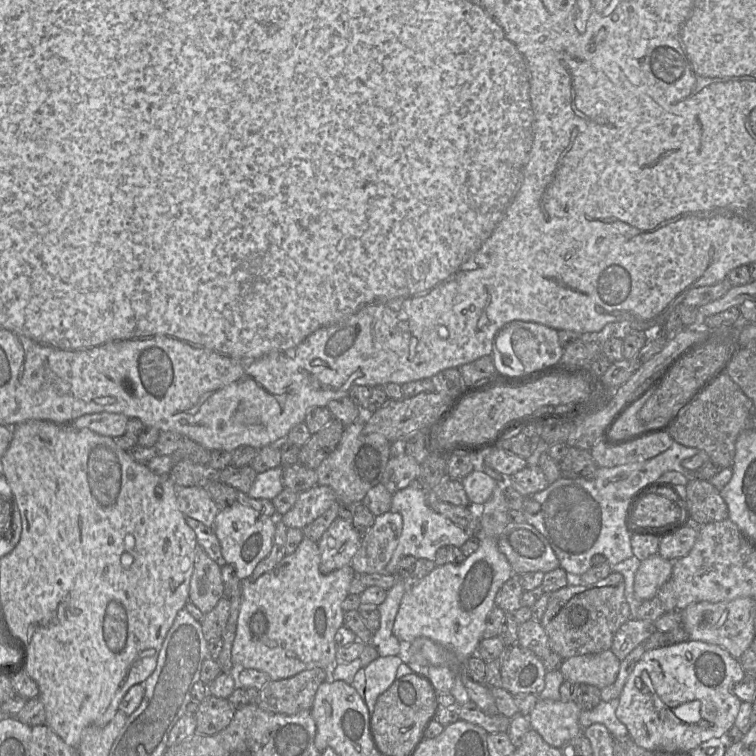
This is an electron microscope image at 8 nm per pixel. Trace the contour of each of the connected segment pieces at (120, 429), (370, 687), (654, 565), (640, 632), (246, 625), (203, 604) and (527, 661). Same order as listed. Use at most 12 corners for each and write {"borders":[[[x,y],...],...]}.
{"borders":[[[121,413],[82,415],[71,424],[116,438],[126,433]],[[379,656],[364,667],[369,715],[377,698],[397,679],[403,661]],[[658,553],[641,561],[634,578],[639,601],[650,600],[672,574]],[[630,619],[615,633],[611,651],[622,661],[655,631]],[[304,537],[242,581],[233,665],[290,678],[336,664],[351,565]],[[198,544],[189,600],[206,614],[222,597],[221,567]],[[518,644],[502,655],[501,687],[539,695],[543,660]]]}

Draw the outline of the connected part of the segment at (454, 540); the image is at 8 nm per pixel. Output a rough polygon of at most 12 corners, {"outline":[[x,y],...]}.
{"outline":[[411,484],[393,494],[401,514],[398,545],[384,569],[397,575],[405,556],[434,562],[440,547],[460,548],[464,529],[430,508]]}

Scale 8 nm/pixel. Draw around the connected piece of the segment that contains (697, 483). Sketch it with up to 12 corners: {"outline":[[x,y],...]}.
{"outline":[[689,479],[684,494],[695,526],[728,518],[720,491]]}

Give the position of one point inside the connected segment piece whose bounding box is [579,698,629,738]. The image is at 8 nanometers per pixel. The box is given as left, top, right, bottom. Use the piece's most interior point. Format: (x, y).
(604, 713)

